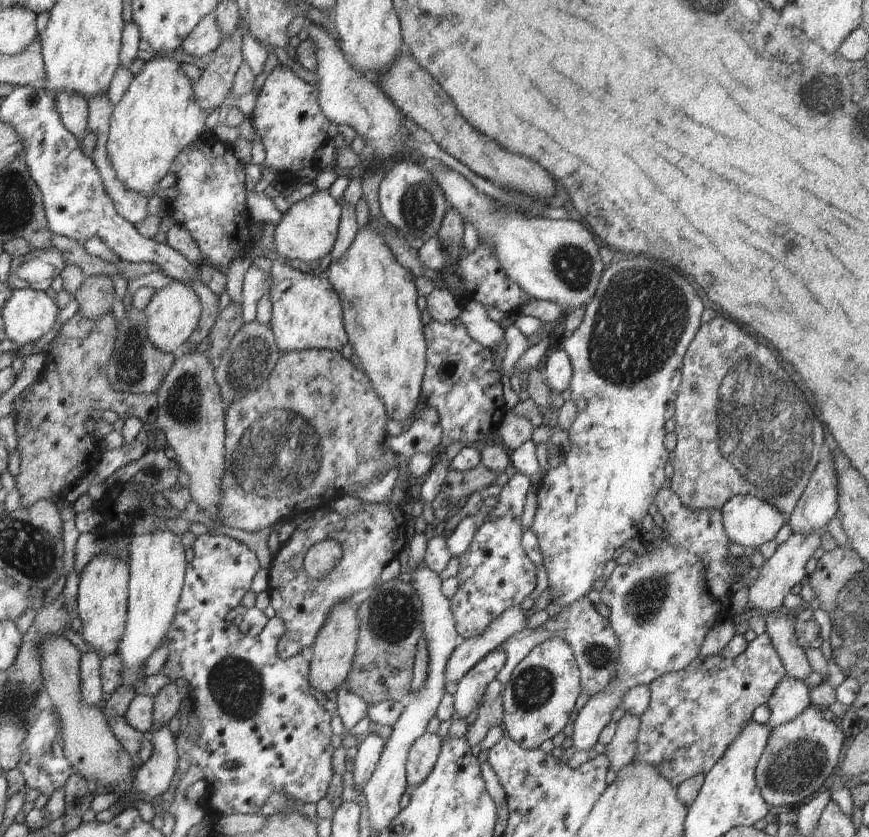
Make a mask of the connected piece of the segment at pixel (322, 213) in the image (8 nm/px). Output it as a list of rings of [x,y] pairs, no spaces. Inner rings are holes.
[[[314,191],[314,194],[307,196],[293,204],[279,220],[274,230],[274,250],[280,252],[284,259],[302,260],[305,263],[319,261],[333,249],[342,207],[334,199],[329,191]]]

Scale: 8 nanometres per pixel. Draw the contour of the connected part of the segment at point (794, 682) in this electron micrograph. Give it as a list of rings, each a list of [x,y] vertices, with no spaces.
[[[784,675],[767,702],[770,718],[766,725],[769,729],[772,730],[786,721],[794,720],[805,711],[811,704],[809,694],[810,689],[804,681]]]

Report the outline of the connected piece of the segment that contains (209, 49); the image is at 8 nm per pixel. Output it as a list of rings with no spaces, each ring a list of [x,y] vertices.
[[[210,13],[198,21],[192,32],[183,40],[180,49],[183,48],[190,56],[200,58],[214,53],[223,37],[215,16]]]

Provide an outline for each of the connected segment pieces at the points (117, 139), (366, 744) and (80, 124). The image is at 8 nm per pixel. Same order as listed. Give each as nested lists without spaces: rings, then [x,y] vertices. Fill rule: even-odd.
[[[169,55],[144,61],[142,69],[134,75],[122,99],[114,105],[109,120],[109,137],[105,147],[117,179],[122,181],[129,191],[148,198],[154,195],[154,190],[158,190],[156,184],[169,173],[176,155],[186,145],[192,145],[194,140],[210,134],[204,121],[211,112],[198,104],[192,80],[186,76],[180,65],[181,63]]]
[[[370,733],[360,738],[360,744],[357,745],[358,751],[354,759],[354,768],[350,773],[351,781],[358,793],[362,792],[364,784],[370,780],[372,773],[375,771],[384,743],[385,740],[376,733]]]
[[[60,91],[55,95],[52,95],[54,102],[56,103],[58,112],[61,116],[62,124],[69,130],[77,140],[82,143],[84,138],[90,138],[90,132],[87,130],[87,100],[78,93],[66,91],[63,93]]]

